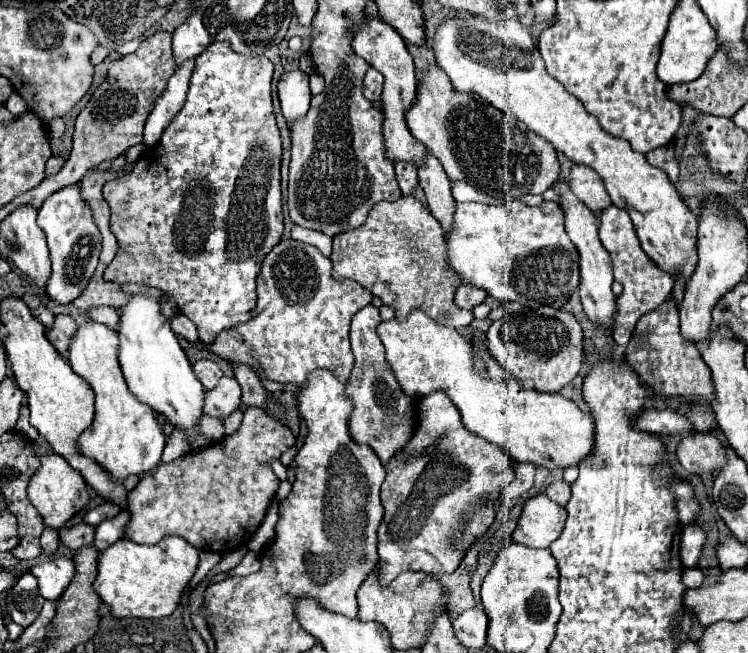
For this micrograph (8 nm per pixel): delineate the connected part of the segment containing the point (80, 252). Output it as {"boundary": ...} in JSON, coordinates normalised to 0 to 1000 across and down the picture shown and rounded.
{"boundary":[[[104,282],[86,288],[83,294],[72,294],[64,306],[59,306],[56,319],[51,322],[51,346],[64,364],[70,398],[70,420],[61,432],[61,450],[78,466],[96,466],[115,444],[134,389],[134,355],[123,337],[118,312],[112,312],[104,294]]]}

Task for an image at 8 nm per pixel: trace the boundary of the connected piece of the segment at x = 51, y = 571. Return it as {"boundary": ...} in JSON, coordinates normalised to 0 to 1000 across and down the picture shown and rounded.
{"boundary":[[[67,855],[43,867],[40,876],[51,888],[53,910],[61,919],[75,919],[99,882],[99,861],[94,855]]]}

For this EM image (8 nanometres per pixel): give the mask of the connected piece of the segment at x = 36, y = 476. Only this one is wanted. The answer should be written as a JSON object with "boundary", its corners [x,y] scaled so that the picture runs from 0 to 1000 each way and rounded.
{"boundary":[[[48,677],[43,683],[43,689],[53,704],[53,717],[40,732],[37,763],[45,772],[45,778],[53,784],[53,790],[59,793],[59,802],[80,812],[83,806],[88,806],[88,799],[102,784],[107,784],[118,772],[120,760],[115,750],[115,738],[112,738],[110,726],[102,723],[99,717],[94,717],[94,711],[86,701],[80,701],[80,695],[75,695],[72,689],[56,689],[56,683]]]}

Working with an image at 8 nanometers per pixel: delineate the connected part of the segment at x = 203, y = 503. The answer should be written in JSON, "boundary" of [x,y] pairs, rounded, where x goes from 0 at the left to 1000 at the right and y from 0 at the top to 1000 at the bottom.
{"boundary":[[[332,622],[326,628],[324,652],[313,665],[299,668],[297,674],[283,677],[267,689],[257,689],[235,701],[233,708],[214,708],[203,726],[193,729],[184,738],[184,744],[171,757],[174,802],[168,809],[166,824],[174,824],[187,833],[211,833],[222,821],[243,821],[259,839],[291,848],[302,848],[321,836],[329,836],[348,799],[353,796],[356,781],[366,766],[366,757],[374,741],[372,729],[364,723],[361,704],[374,701],[382,689],[393,683],[393,677],[396,674],[385,655],[358,640],[350,625]]]}

